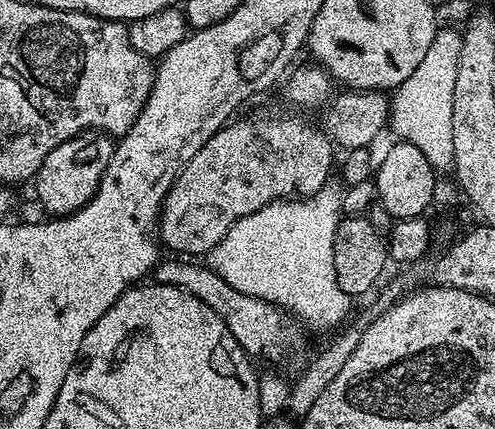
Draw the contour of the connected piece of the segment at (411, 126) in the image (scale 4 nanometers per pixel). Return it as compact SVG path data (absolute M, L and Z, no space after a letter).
M439 28L437 35L432 39L432 44L428 47L428 52L424 55L424 59L420 59L419 65L416 66L416 71L412 71L412 75L408 75L408 79L404 79L404 83L400 83L398 88L393 90L392 100L390 102L390 119L388 122L389 132L394 132L393 135L399 141L407 141L412 143L412 147L420 147L420 151L424 151L424 155L428 159L428 163L434 168L435 174L449 174L454 167L454 148L452 147L452 95L456 95L456 67L460 63L460 47L462 46L462 33L459 30Z

